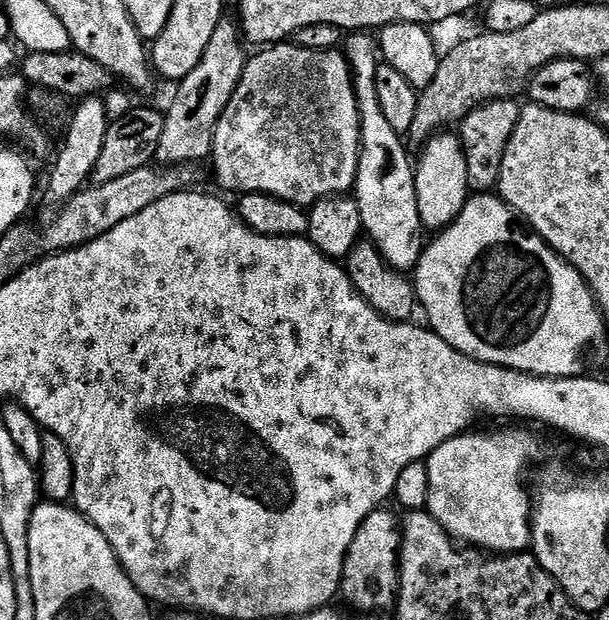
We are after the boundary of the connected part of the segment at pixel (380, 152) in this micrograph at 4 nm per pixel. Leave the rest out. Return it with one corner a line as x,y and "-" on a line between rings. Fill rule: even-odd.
368,31
353,33
343,42
342,52
352,68
354,95
360,112
360,158
354,198
361,212
363,232
367,240
375,243
390,267
408,275
415,270
426,244
422,215
418,215
414,161
408,158
409,146
405,138
390,127
382,112
382,102
378,100
375,79
382,61
378,56
377,38

